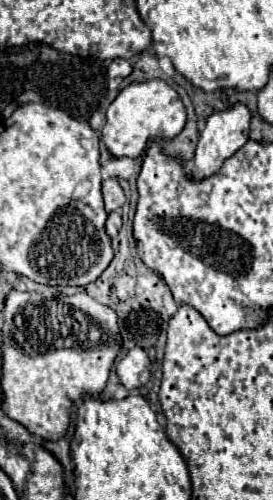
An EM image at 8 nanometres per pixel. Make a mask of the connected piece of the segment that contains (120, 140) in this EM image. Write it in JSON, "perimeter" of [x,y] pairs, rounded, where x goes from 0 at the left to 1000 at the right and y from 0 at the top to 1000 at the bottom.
{"perimeter":[[[549,158],[527,166],[484,166],[454,174],[410,202],[388,226],[388,250],[374,258],[374,282],[403,310],[425,318],[513,314],[557,282],[637,278],[681,246],[681,218],[652,186],[608,170],[593,158]]]}

